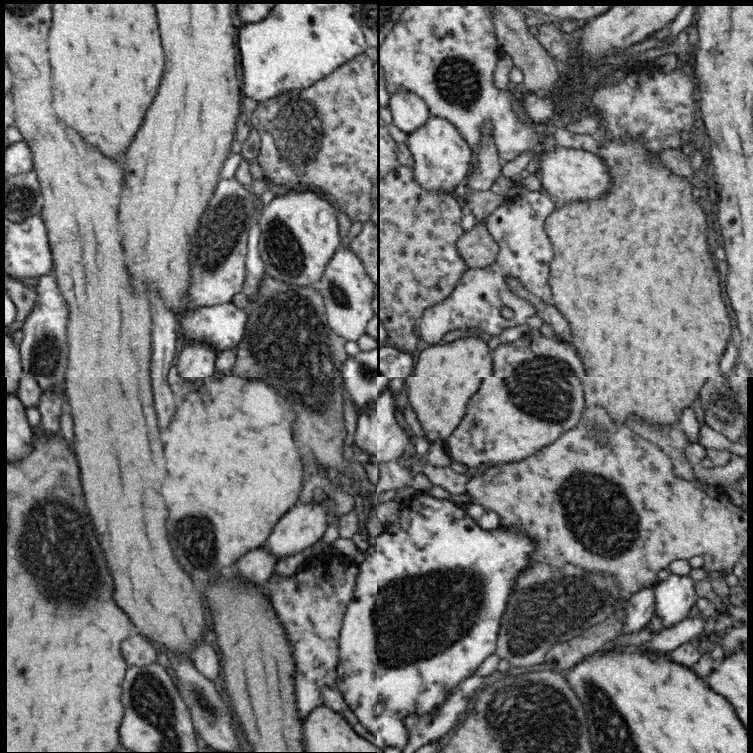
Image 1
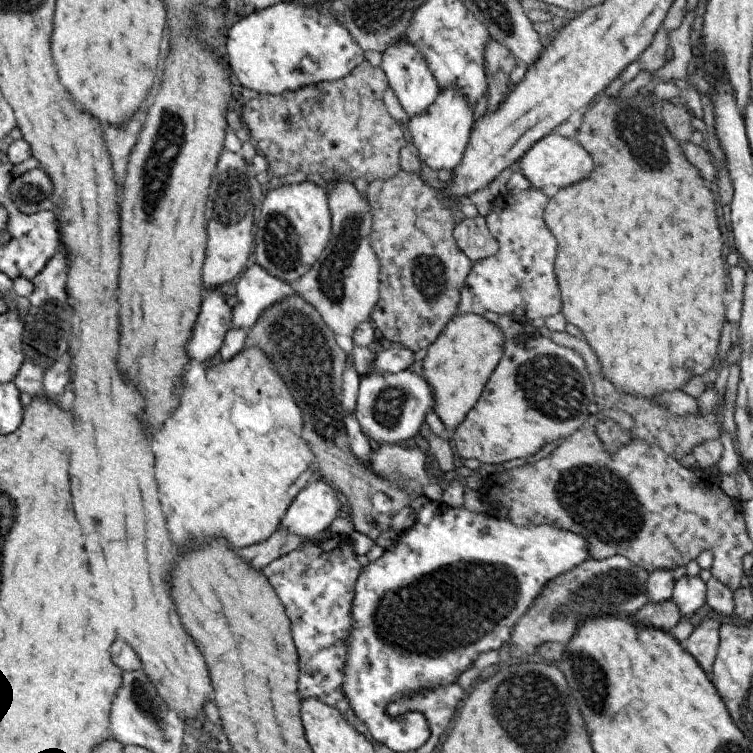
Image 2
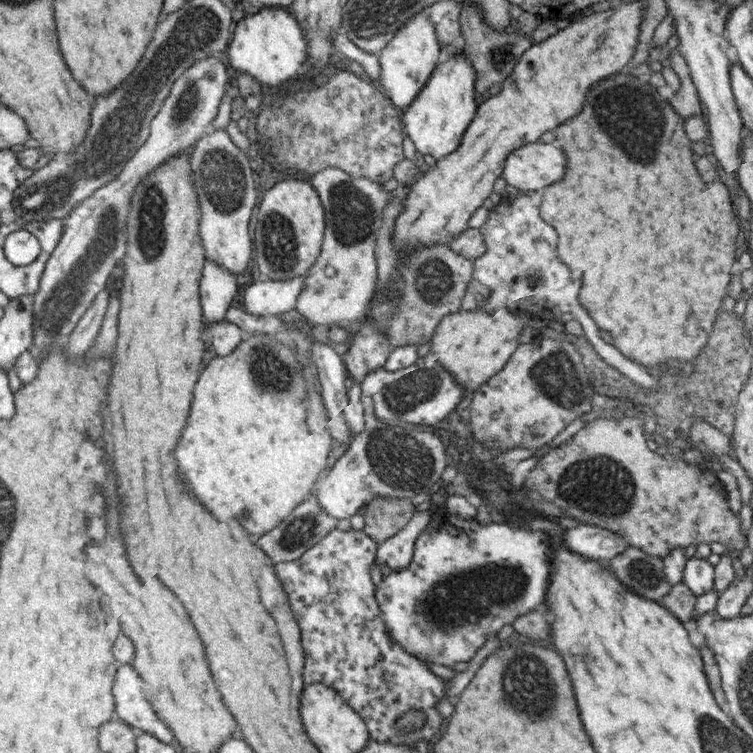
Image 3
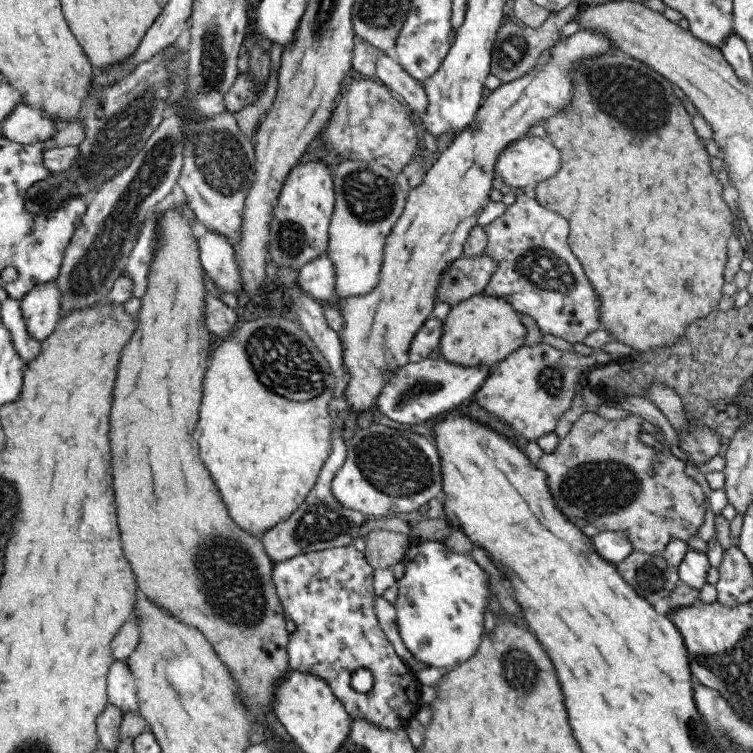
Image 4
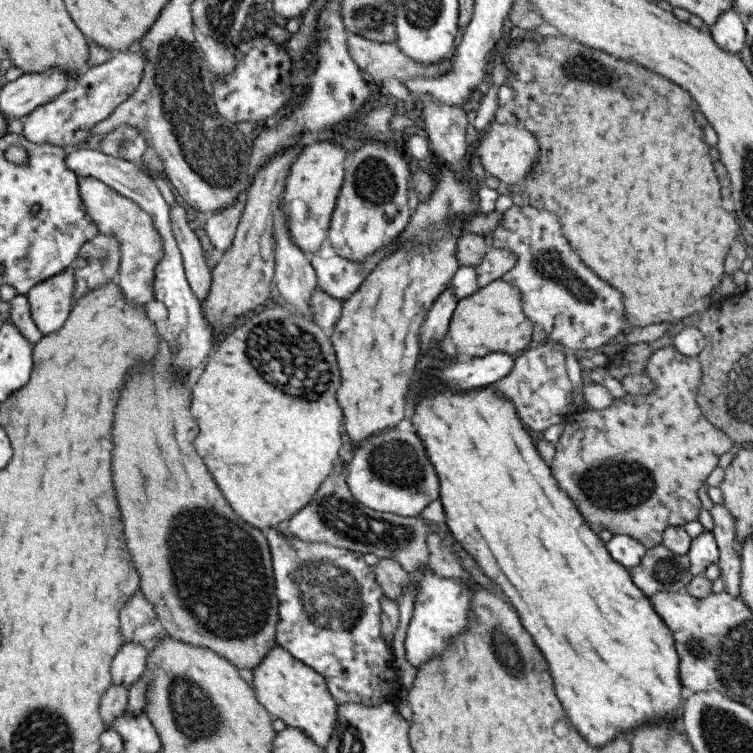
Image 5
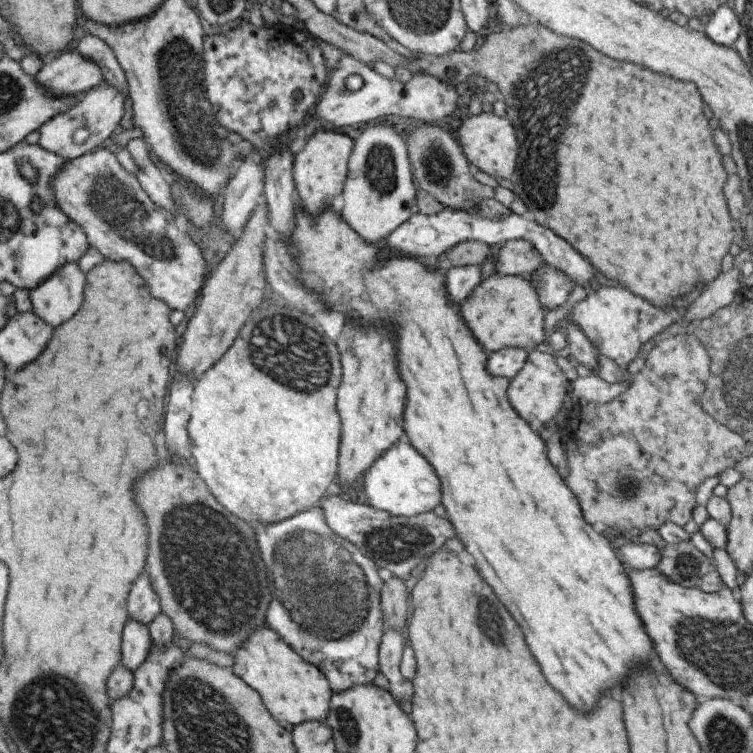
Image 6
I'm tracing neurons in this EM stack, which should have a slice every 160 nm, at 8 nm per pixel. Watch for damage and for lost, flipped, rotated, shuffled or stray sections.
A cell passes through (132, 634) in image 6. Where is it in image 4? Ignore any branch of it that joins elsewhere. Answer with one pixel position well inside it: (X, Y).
(122, 680)

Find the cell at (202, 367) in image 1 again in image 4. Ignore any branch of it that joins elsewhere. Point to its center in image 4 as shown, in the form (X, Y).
(218, 253)

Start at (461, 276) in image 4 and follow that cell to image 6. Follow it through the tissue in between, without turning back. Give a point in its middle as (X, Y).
(518, 257)

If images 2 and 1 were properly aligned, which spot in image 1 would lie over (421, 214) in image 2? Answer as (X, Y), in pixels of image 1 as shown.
(424, 220)

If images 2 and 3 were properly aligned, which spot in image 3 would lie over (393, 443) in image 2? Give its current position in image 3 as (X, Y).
(399, 438)

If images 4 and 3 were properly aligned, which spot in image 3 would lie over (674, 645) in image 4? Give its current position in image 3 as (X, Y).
(680, 640)

